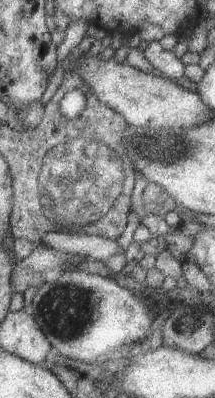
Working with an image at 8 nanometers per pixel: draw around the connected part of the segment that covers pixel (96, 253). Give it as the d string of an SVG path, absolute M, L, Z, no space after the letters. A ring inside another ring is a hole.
M49 231L41 245L49 245L57 251L63 251L63 253L69 253L76 258L95 259L95 261L105 261L112 255L122 253L123 249L119 247L119 243L111 241L108 237L102 235L92 236L83 232L73 233L55 233L55 231Z

